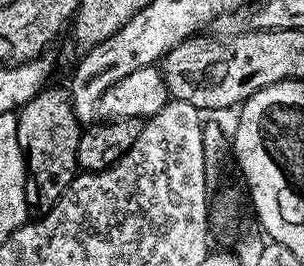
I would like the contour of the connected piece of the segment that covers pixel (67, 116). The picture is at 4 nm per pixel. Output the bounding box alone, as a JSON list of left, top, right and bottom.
[18,87,81,214]

